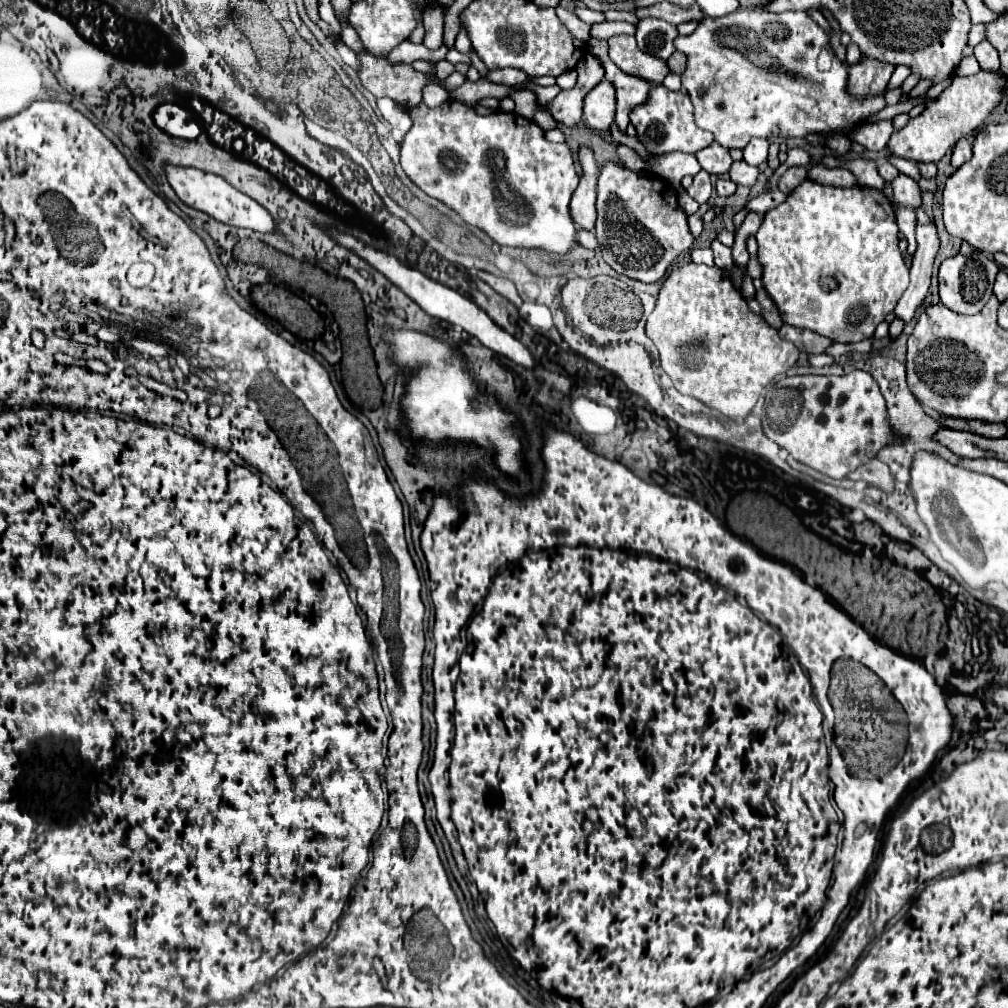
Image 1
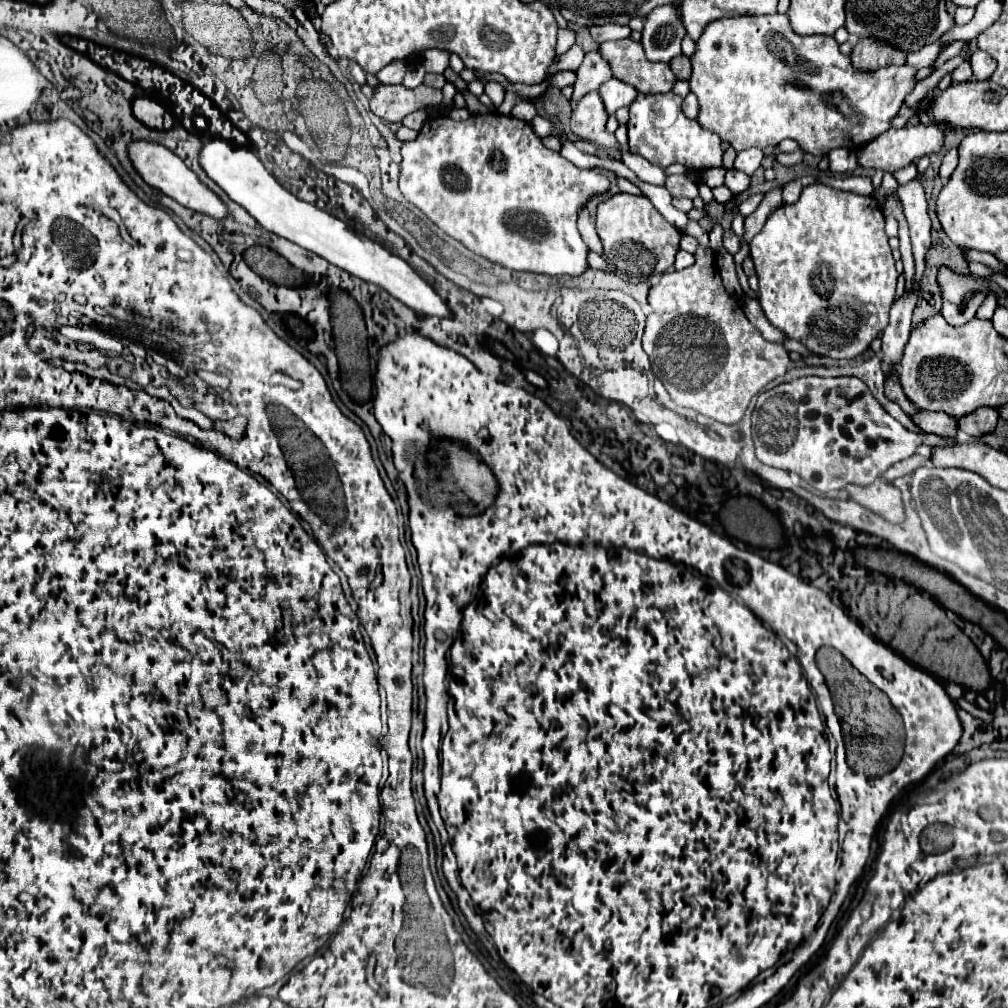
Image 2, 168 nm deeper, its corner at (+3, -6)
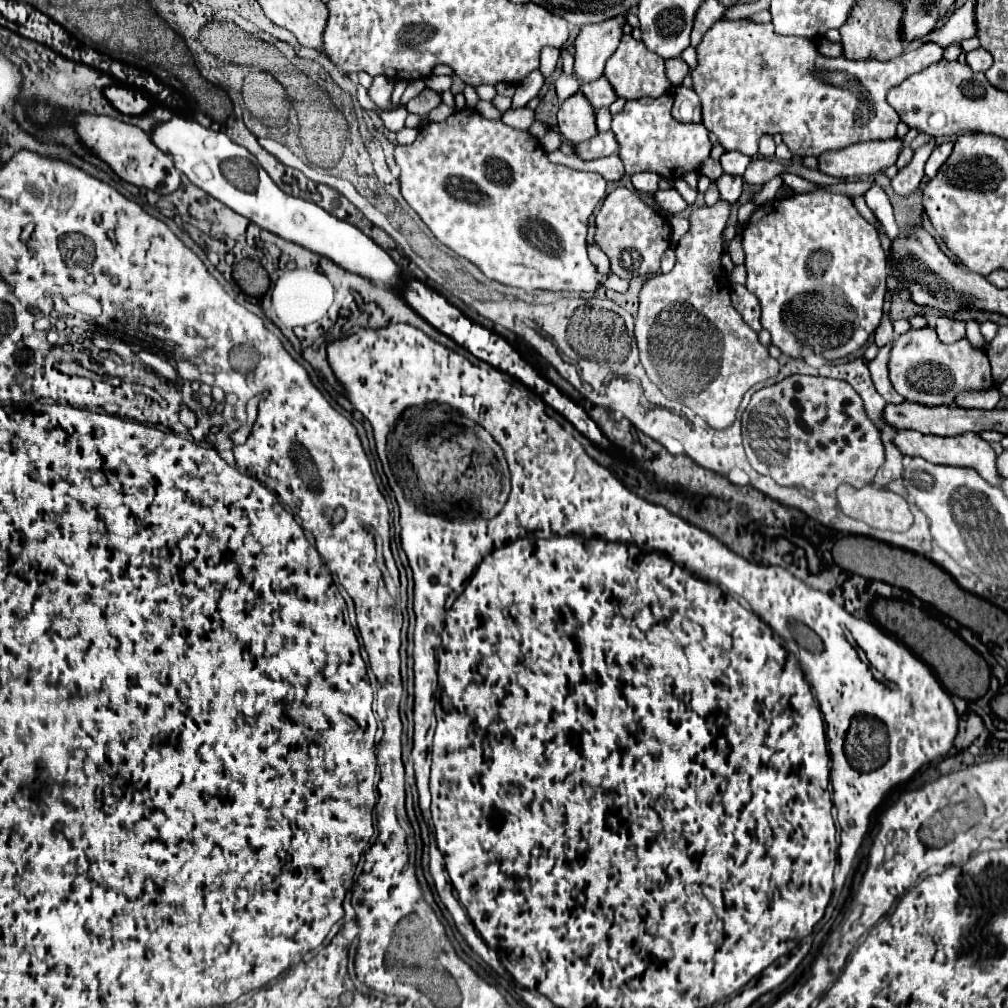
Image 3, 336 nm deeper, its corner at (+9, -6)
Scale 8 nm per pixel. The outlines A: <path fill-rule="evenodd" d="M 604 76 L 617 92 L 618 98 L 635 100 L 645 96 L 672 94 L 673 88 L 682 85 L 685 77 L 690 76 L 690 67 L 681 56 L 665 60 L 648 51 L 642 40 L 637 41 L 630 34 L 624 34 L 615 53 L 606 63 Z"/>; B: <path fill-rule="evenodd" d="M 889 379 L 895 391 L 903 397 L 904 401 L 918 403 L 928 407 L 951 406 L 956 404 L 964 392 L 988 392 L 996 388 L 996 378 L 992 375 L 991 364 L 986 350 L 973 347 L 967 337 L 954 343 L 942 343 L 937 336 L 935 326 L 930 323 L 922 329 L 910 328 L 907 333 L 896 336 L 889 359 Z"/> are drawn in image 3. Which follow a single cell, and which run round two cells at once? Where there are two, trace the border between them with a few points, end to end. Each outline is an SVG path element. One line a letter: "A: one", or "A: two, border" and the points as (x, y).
A: two, border (665, 60), (665, 75), (674, 87)
B: one

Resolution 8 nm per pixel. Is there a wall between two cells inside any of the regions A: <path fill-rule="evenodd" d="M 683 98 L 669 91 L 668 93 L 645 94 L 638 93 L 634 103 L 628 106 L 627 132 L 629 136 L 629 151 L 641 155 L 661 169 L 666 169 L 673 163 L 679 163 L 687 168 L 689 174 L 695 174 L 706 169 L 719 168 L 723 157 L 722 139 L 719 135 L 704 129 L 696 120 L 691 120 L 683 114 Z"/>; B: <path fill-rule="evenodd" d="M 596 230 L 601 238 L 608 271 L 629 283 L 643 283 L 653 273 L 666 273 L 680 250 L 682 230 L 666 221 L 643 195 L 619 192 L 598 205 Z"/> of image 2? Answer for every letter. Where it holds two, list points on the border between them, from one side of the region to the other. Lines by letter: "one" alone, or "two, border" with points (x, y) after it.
A: one
B: one

